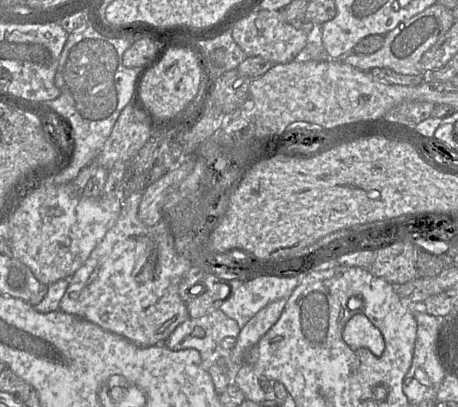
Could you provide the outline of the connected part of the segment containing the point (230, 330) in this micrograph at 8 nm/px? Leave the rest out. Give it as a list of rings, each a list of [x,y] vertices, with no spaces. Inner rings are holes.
[[[217,309],[203,317],[184,321],[162,344],[173,351],[188,348],[198,350],[204,368],[206,358],[217,345],[227,337],[237,338],[240,330],[235,320]]]

